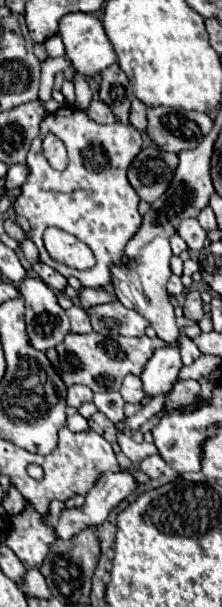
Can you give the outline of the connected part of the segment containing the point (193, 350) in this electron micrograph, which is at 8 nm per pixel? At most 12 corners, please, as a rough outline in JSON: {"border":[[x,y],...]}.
{"border":[[180,336],[182,362],[190,366],[200,358],[196,344]]}

